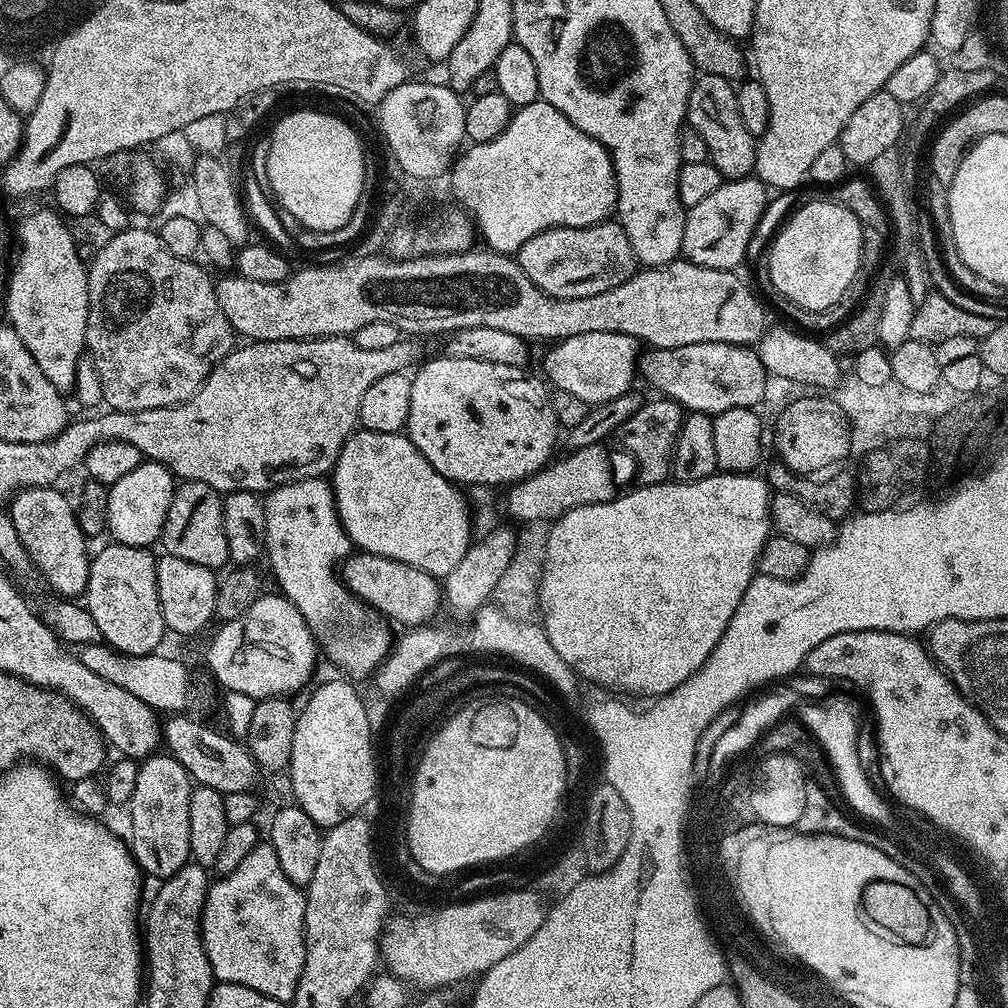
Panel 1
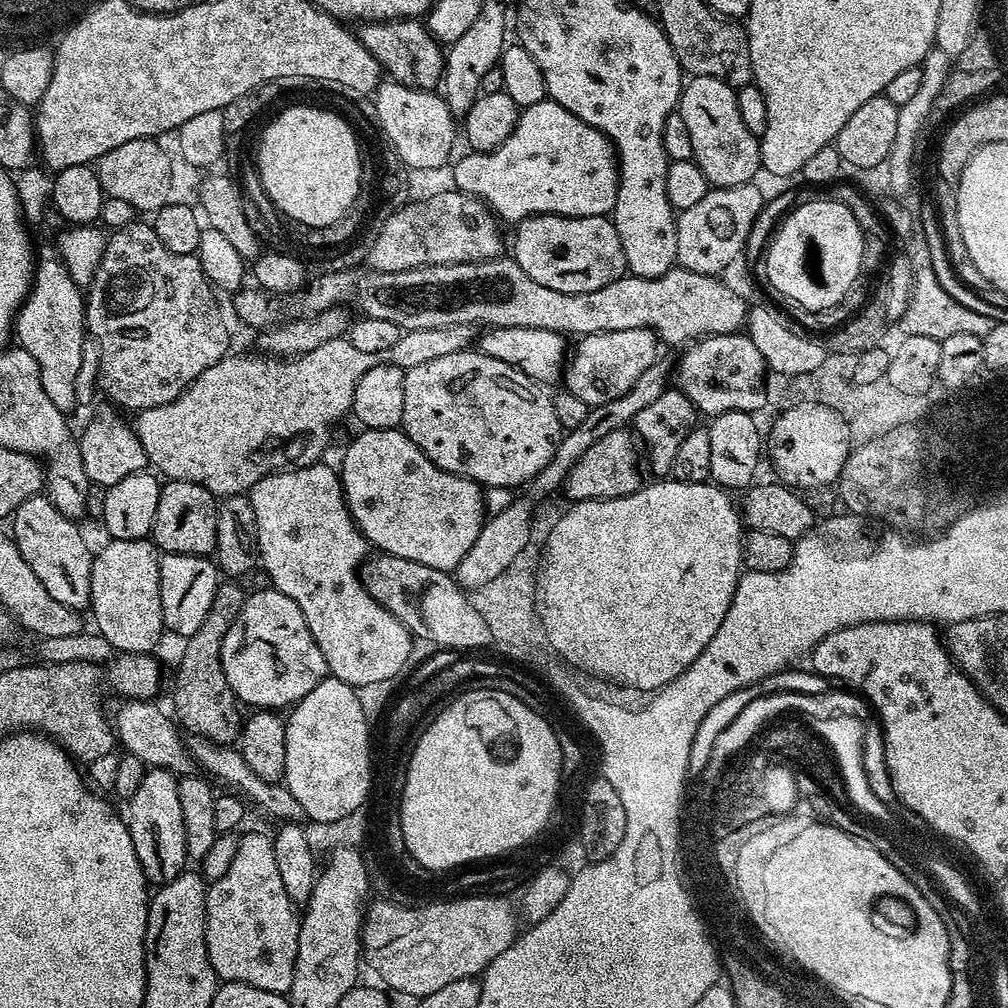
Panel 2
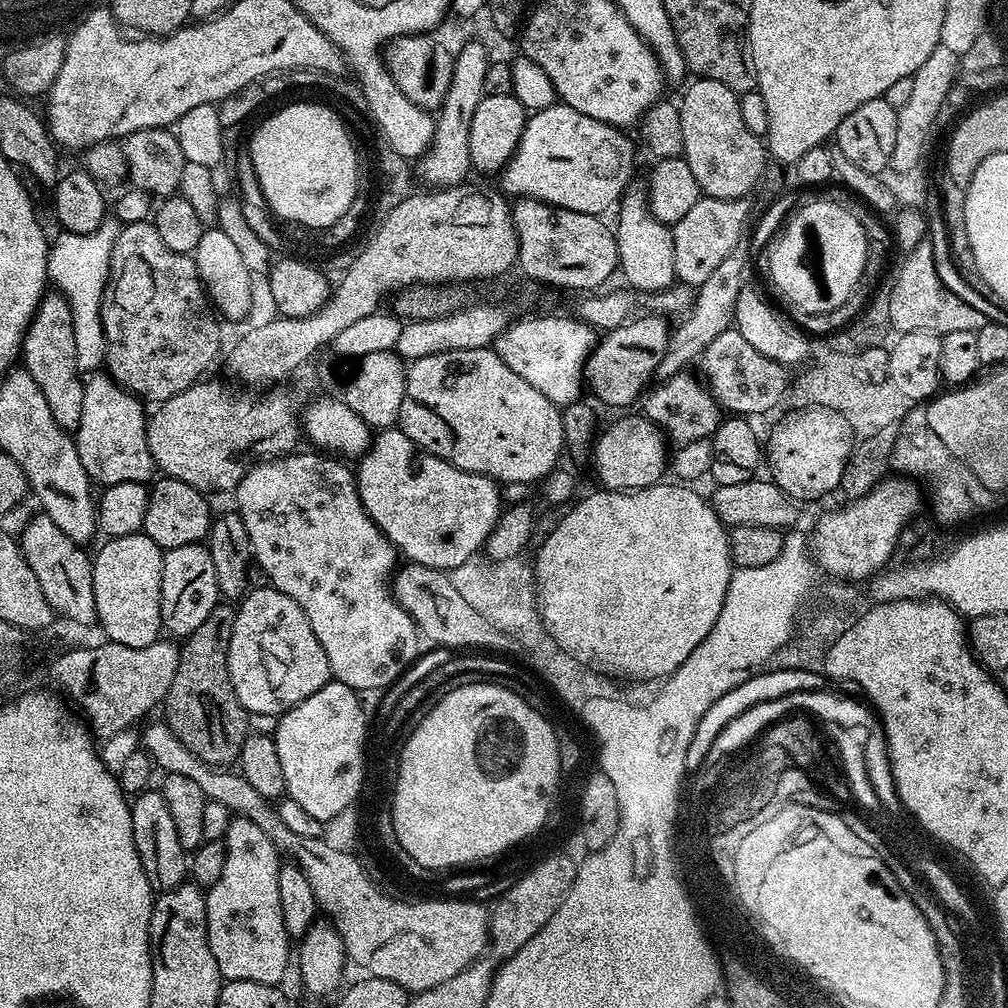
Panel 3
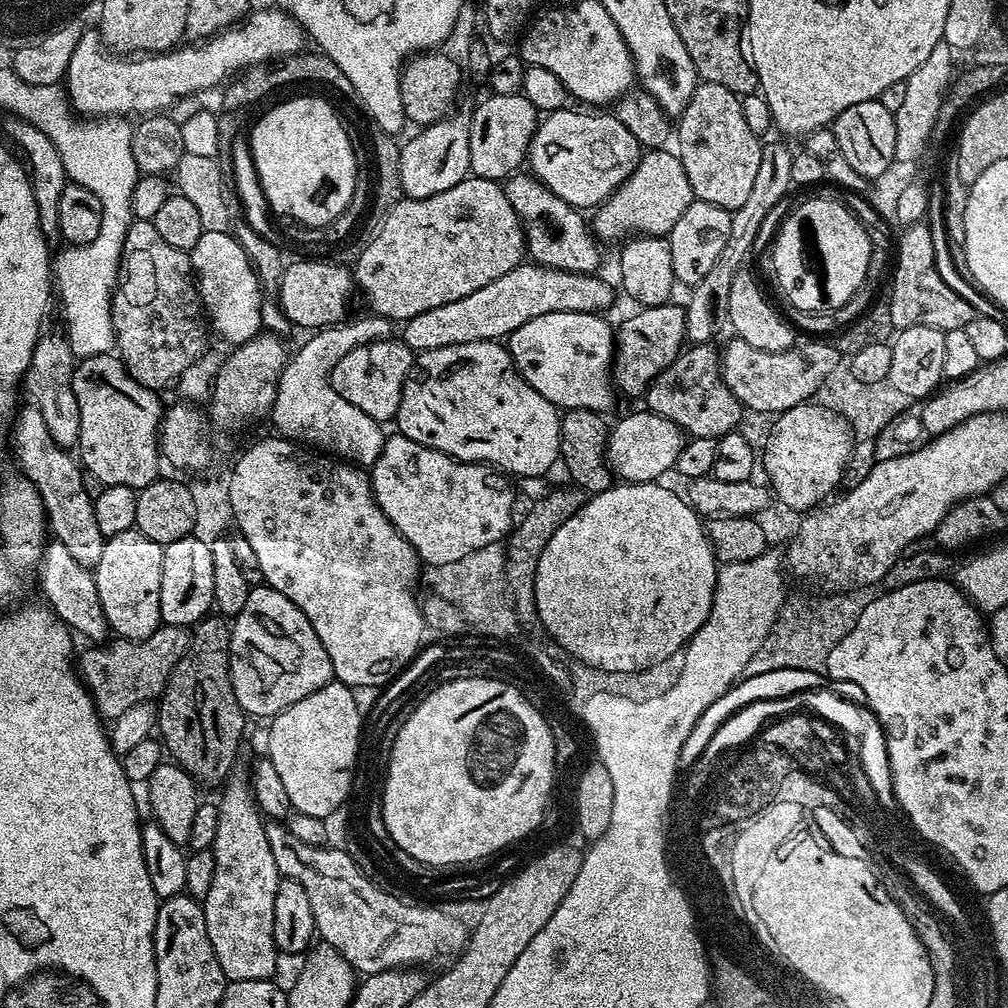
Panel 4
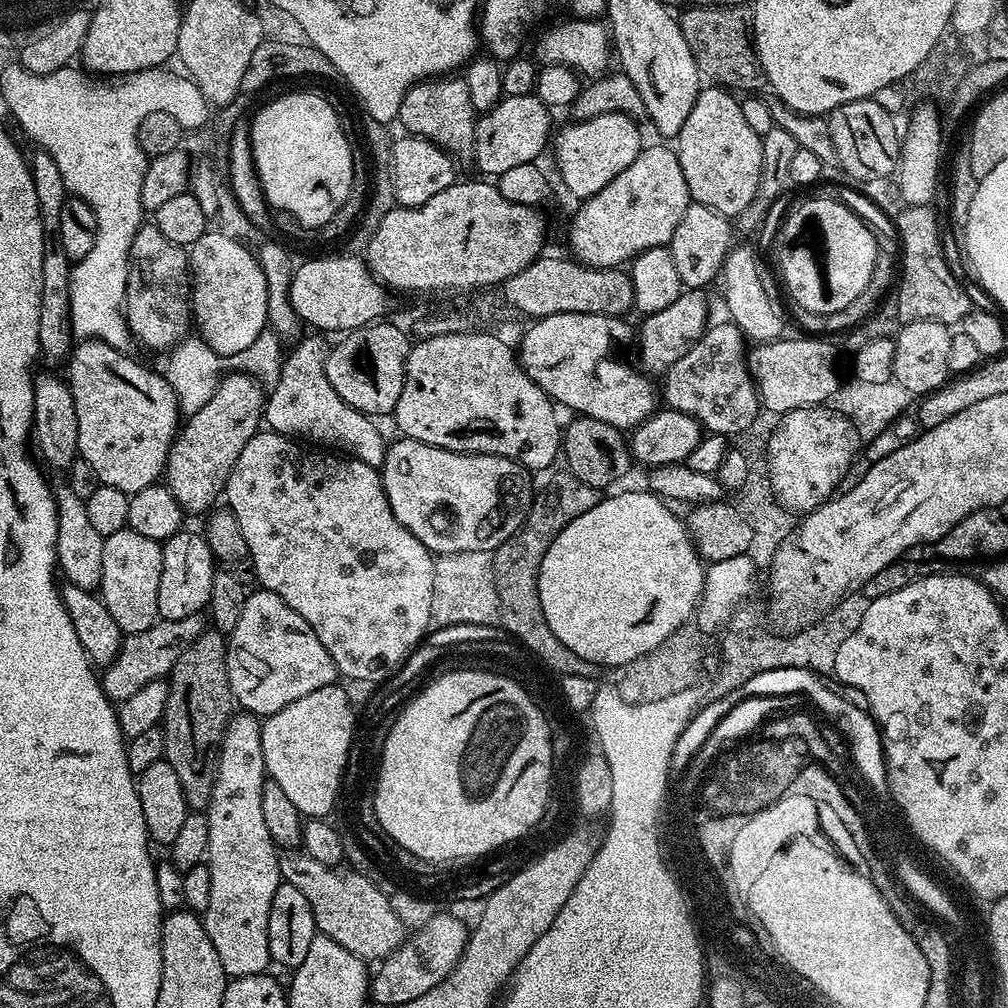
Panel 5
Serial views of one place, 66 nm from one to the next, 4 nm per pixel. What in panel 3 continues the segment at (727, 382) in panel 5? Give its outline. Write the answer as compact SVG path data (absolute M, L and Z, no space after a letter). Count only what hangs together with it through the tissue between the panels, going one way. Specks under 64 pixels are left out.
M685 370L674 374L669 380L659 381L655 385L657 388L653 387L642 400L643 415L647 416L650 422L654 422L665 437L676 446L711 438L722 419L722 409L712 393L701 381L699 384L690 373L691 371Z

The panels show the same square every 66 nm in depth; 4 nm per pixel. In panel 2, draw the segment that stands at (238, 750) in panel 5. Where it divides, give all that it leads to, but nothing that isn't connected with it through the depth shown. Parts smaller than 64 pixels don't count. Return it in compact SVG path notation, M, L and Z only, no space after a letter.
M243 833L230 870L211 881L207 890L204 941L217 977L224 982L242 982L258 986L258 990L288 994L298 958L300 916L278 875L272 836Z

